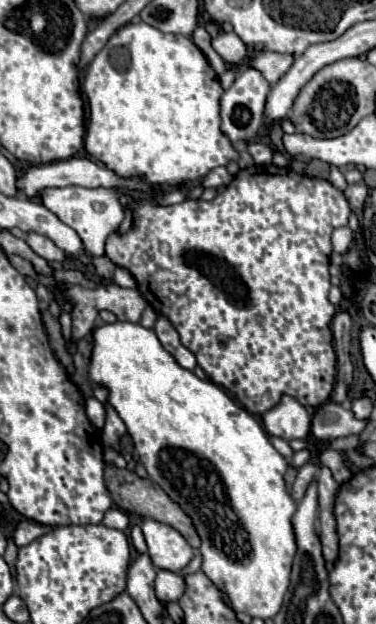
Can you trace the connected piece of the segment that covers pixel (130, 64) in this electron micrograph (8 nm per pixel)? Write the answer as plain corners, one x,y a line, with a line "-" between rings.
128,23
120,27
92,59
82,86
90,105
86,151
118,177
178,187
188,181
198,181
206,177
210,169
238,161
240,157
238,149
220,131
220,97
224,89
206,55
190,37
162,33
146,23

